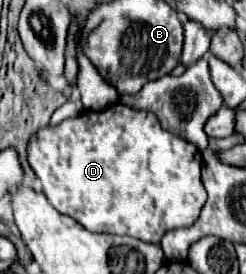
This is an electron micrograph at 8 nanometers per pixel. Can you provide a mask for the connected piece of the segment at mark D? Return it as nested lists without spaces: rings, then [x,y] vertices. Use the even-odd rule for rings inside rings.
[[[119,102],[99,112],[83,112],[59,126],[47,126],[31,138],[29,146],[29,164],[43,182],[43,192],[53,208],[75,218],[91,232],[131,236],[155,244],[161,242],[167,230],[191,226],[199,218],[207,198],[201,184],[201,160],[197,146],[167,132],[155,114]]]

